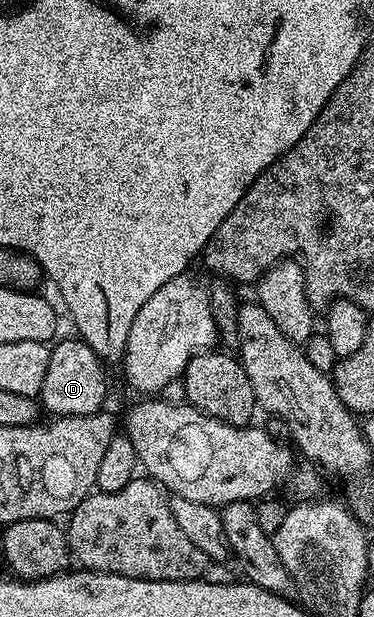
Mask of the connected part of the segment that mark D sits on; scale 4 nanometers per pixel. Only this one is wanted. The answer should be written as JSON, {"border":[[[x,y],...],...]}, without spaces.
{"border":[[[59,341],[50,349],[46,379],[42,379],[38,394],[39,404],[56,417],[90,416],[101,412],[105,408],[104,400],[108,397],[108,381],[104,378],[105,362],[85,341]]]}

